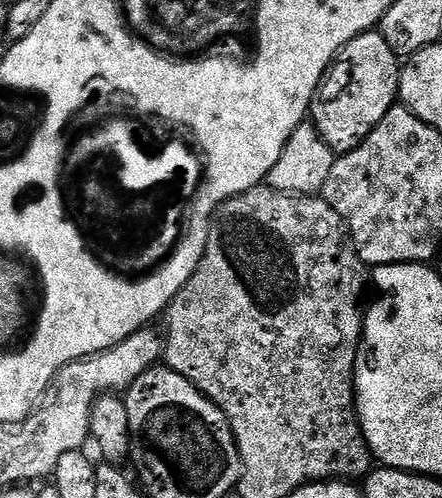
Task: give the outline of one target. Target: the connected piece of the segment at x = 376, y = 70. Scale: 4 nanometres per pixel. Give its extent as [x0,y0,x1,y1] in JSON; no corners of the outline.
[311,31,401,154]

